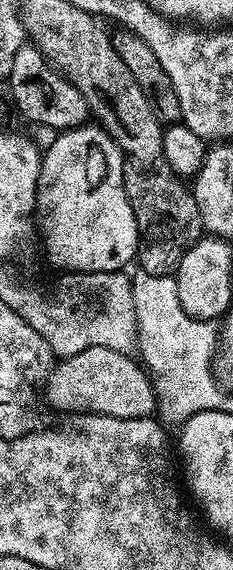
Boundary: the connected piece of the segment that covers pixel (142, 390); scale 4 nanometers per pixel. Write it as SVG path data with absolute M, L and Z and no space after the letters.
M110 348L83 349L77 356L59 360L43 384L43 391L45 401L58 411L84 411L83 413L109 415L119 419L146 419L155 416L158 411L156 391L152 388L148 372L131 354L123 355Z

